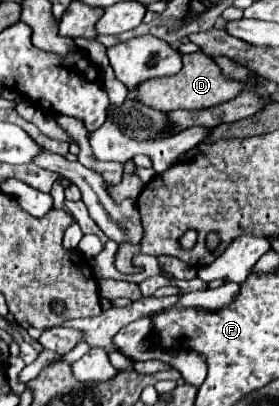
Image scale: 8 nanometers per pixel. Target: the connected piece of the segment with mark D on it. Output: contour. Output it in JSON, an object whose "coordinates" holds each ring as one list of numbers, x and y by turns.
{"coordinates":[[203,51,183,55,183,69,171,77,155,77,147,79,137,85,137,89,131,93,131,99,159,111,175,111,175,109,207,109,213,105,219,105,223,101,229,101,243,89,245,83,241,81,223,81,221,69,213,63,211,57,207,57]]}

